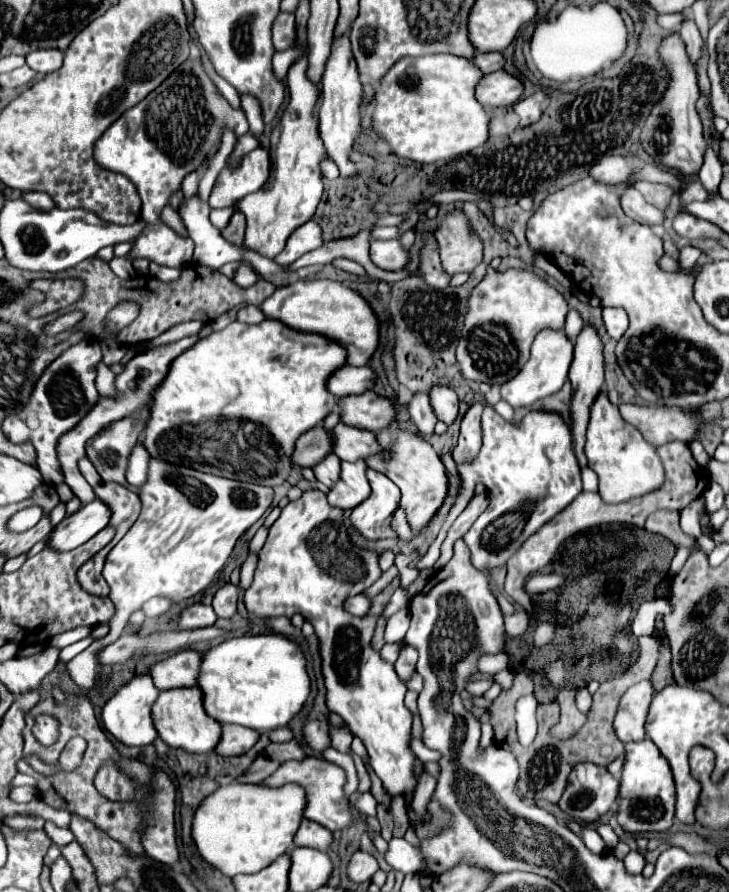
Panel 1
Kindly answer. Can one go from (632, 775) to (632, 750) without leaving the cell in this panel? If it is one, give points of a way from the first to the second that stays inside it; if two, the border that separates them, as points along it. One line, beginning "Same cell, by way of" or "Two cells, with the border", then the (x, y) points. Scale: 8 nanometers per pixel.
Same cell, by way of (644, 763)

